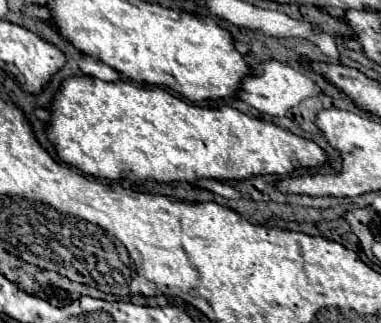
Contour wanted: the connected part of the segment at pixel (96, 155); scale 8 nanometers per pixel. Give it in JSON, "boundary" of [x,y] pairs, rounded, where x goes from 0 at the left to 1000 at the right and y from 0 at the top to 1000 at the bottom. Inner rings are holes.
{"boundary":[[[194,235],[163,254],[157,285],[136,328],[136,384],[126,427],[152,464],[152,483],[210,520],[220,539],[268,557],[336,557],[352,576],[378,563],[493,563],[520,557],[656,557],[667,545],[719,539],[761,545],[761,495],[772,520],[850,520],[866,514],[861,477],[819,433],[787,427],[724,384],[646,359],[604,328],[535,334],[509,328],[467,297],[451,297],[430,272],[378,272],[346,254],[268,254],[241,235]]]}

